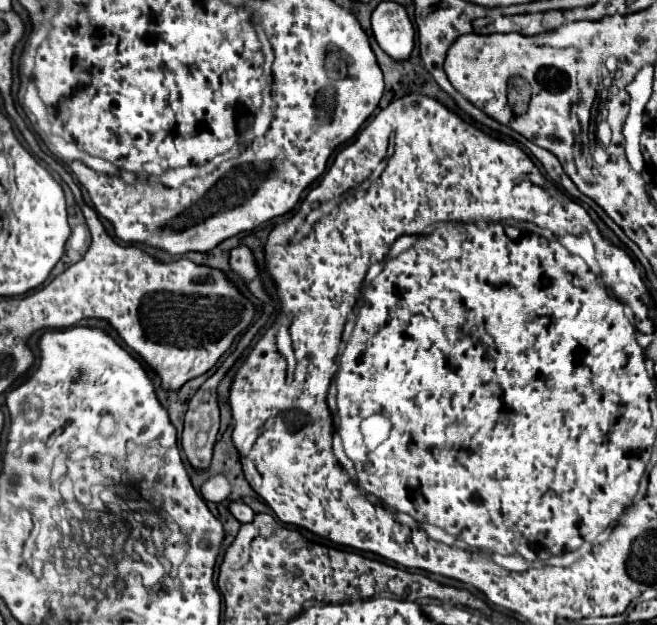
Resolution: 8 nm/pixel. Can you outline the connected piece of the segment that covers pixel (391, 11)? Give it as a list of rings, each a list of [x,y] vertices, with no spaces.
[[[381,1],[371,17],[373,35],[379,47],[395,61],[407,61],[415,49],[415,29],[405,7],[395,1]]]

